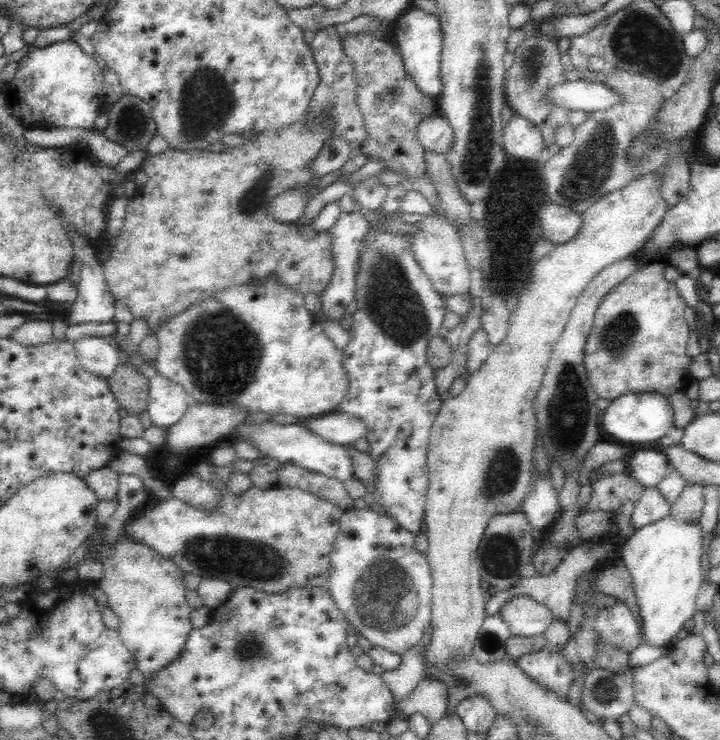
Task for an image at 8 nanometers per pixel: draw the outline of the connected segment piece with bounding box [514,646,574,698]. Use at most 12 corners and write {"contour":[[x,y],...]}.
{"contour":[[546,646],[514,663],[530,679],[568,698],[573,670]]}

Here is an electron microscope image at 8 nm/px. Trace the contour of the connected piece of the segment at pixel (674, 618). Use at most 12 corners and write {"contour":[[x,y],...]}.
{"contour":[[670,515],[638,528],[621,560],[642,643],[692,620],[702,531]]}

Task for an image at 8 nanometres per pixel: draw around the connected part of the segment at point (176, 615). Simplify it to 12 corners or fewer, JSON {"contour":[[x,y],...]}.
{"contour":[[121,536],[98,585],[150,680],[193,629],[186,573]]}

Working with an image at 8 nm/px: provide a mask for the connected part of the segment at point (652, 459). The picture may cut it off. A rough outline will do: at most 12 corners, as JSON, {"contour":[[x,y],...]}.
{"contour":[[640,450],[628,471],[645,487],[665,476],[668,461],[660,450]]}

